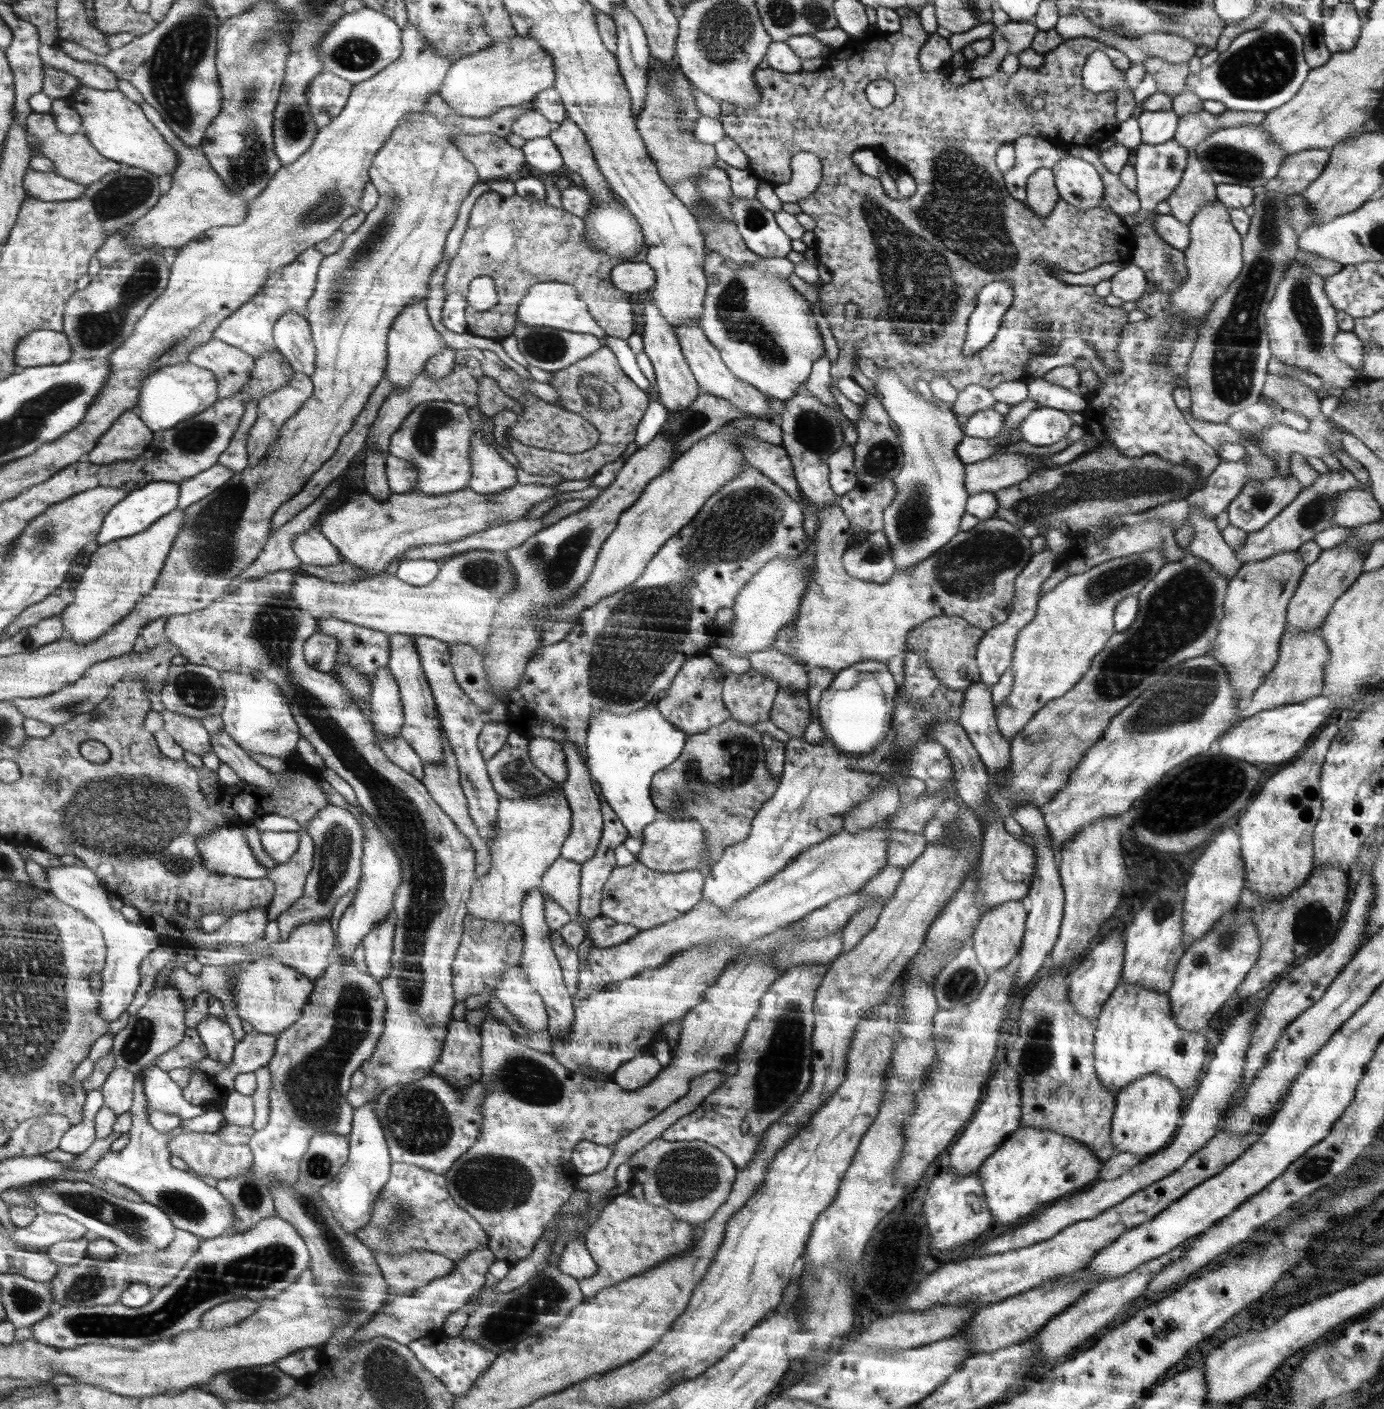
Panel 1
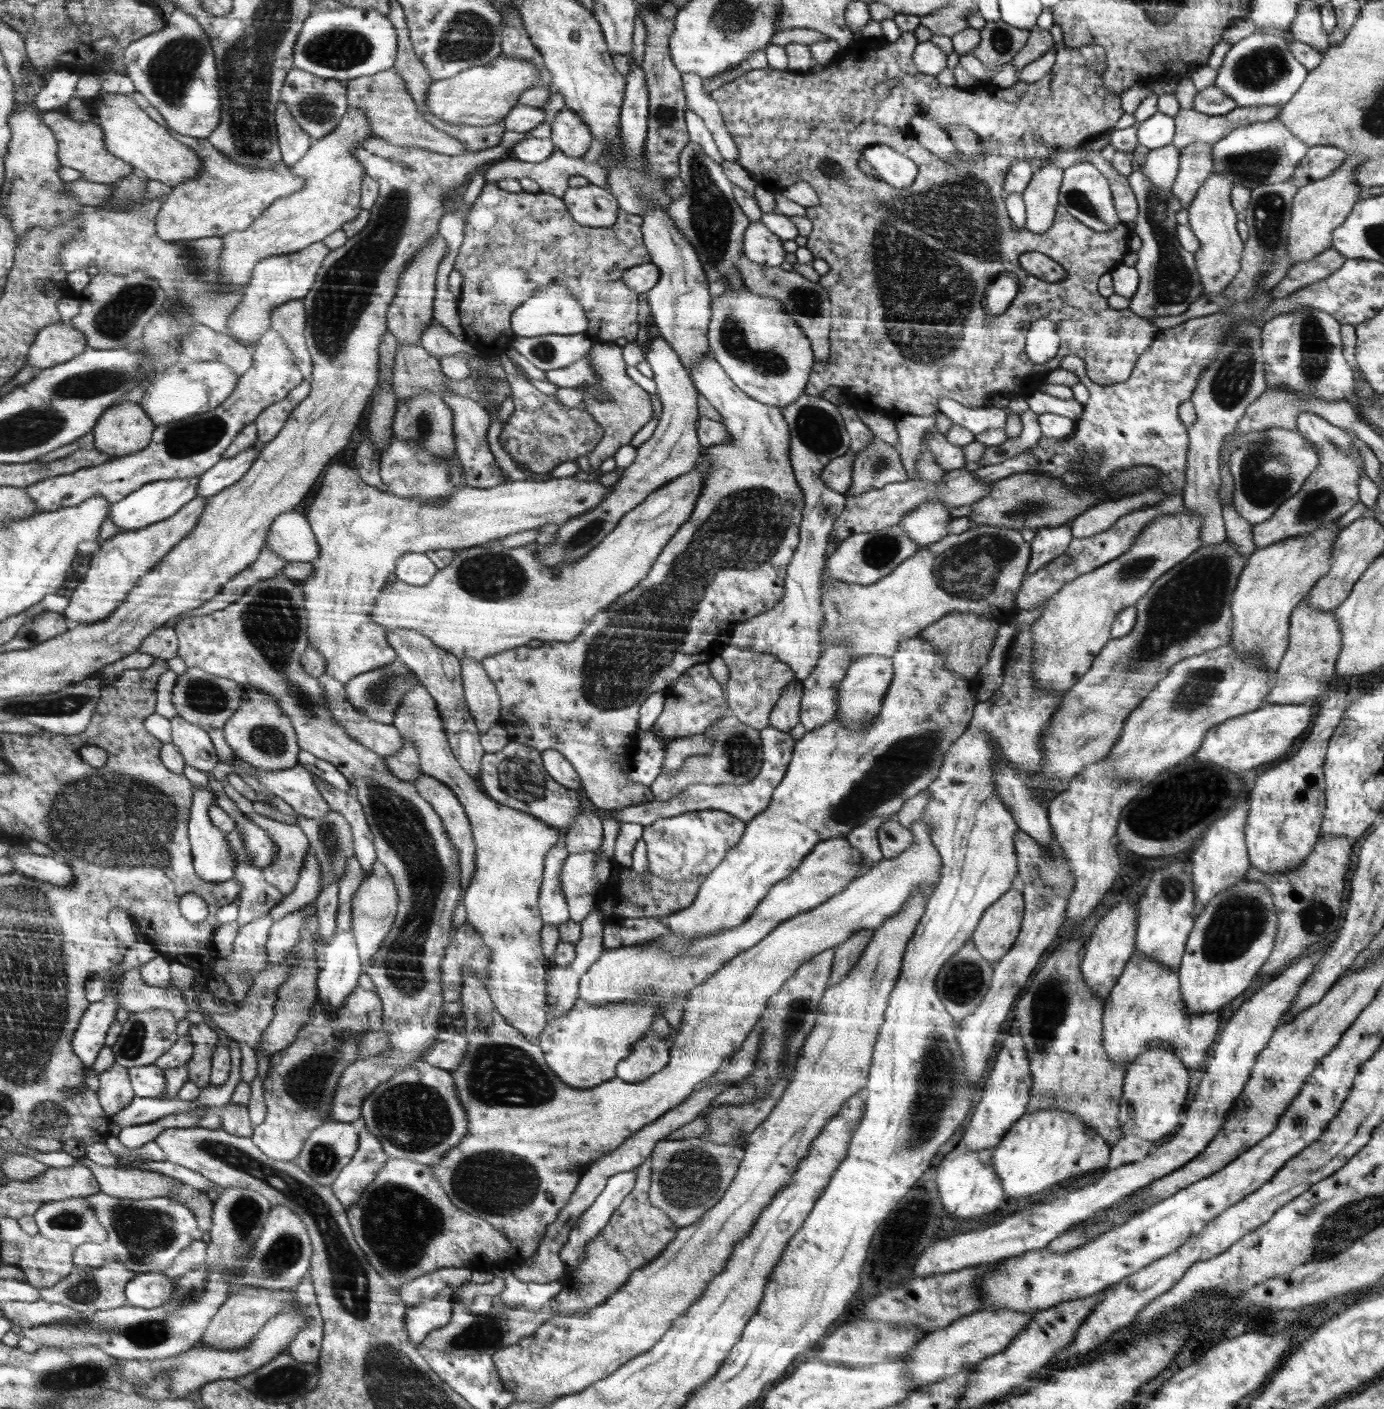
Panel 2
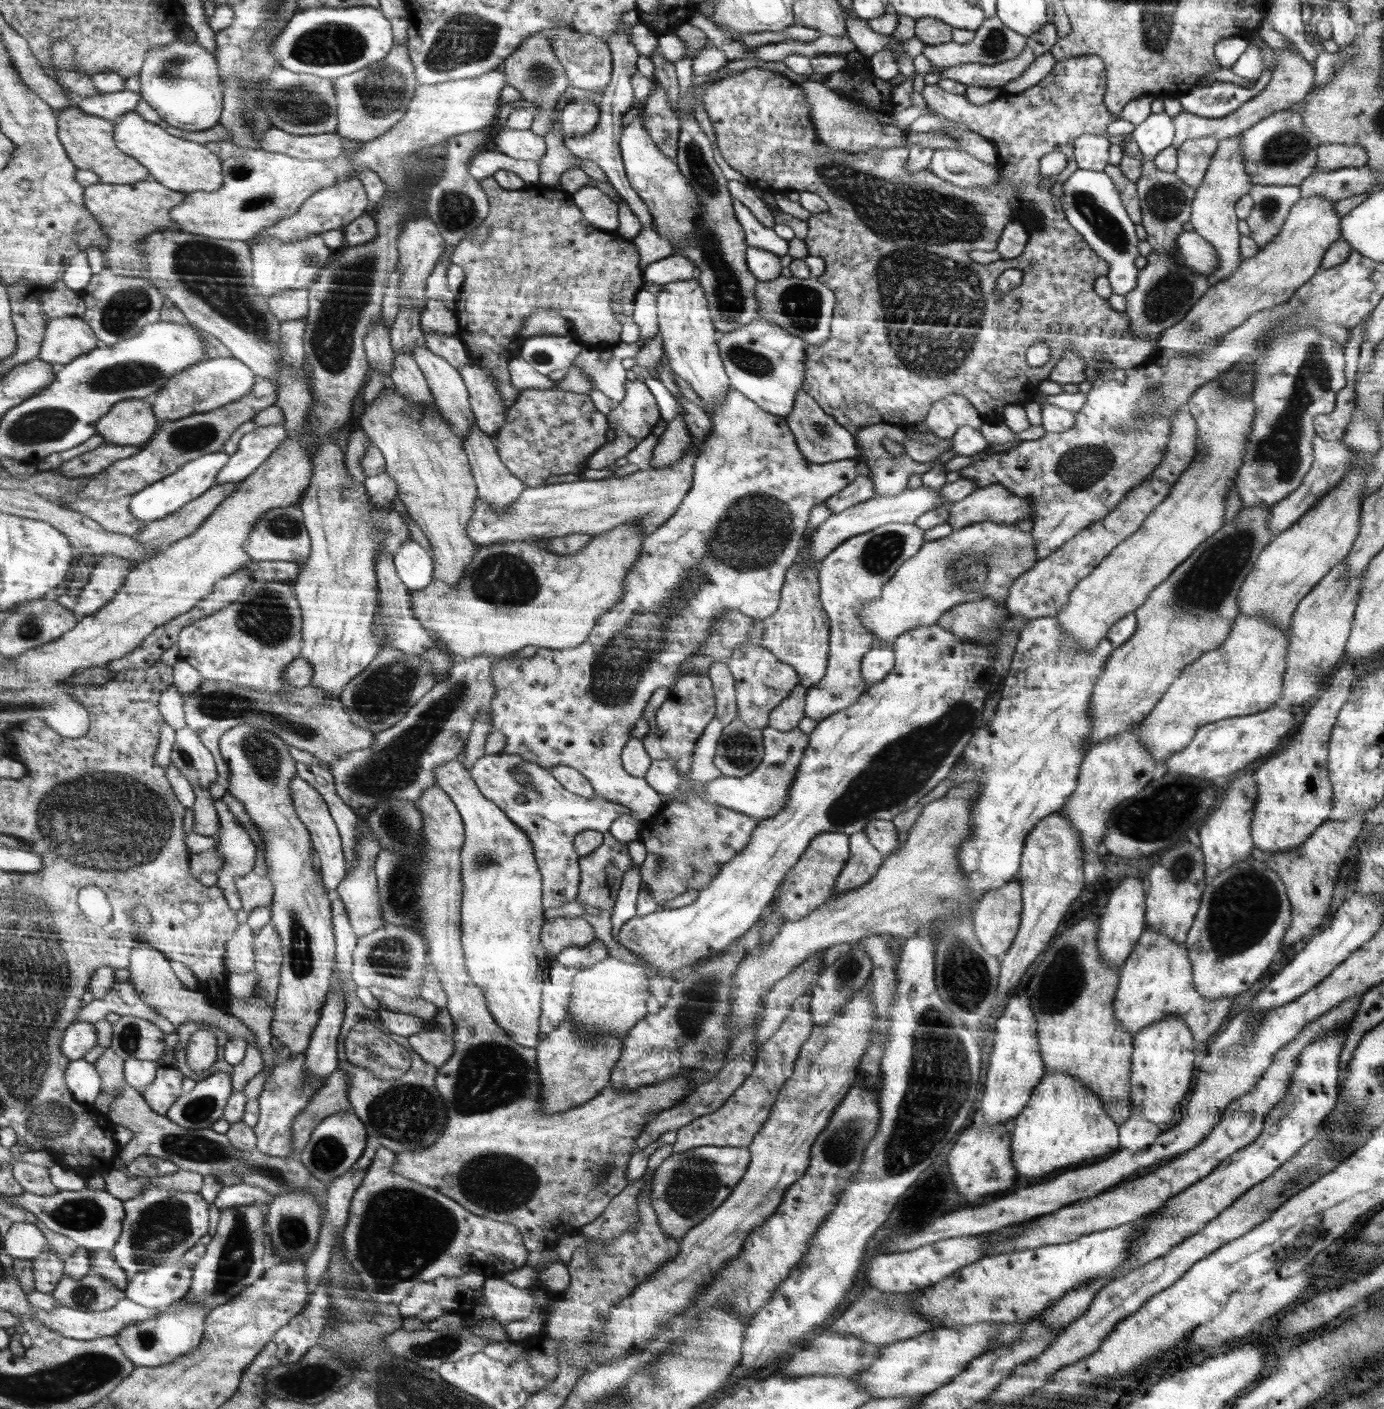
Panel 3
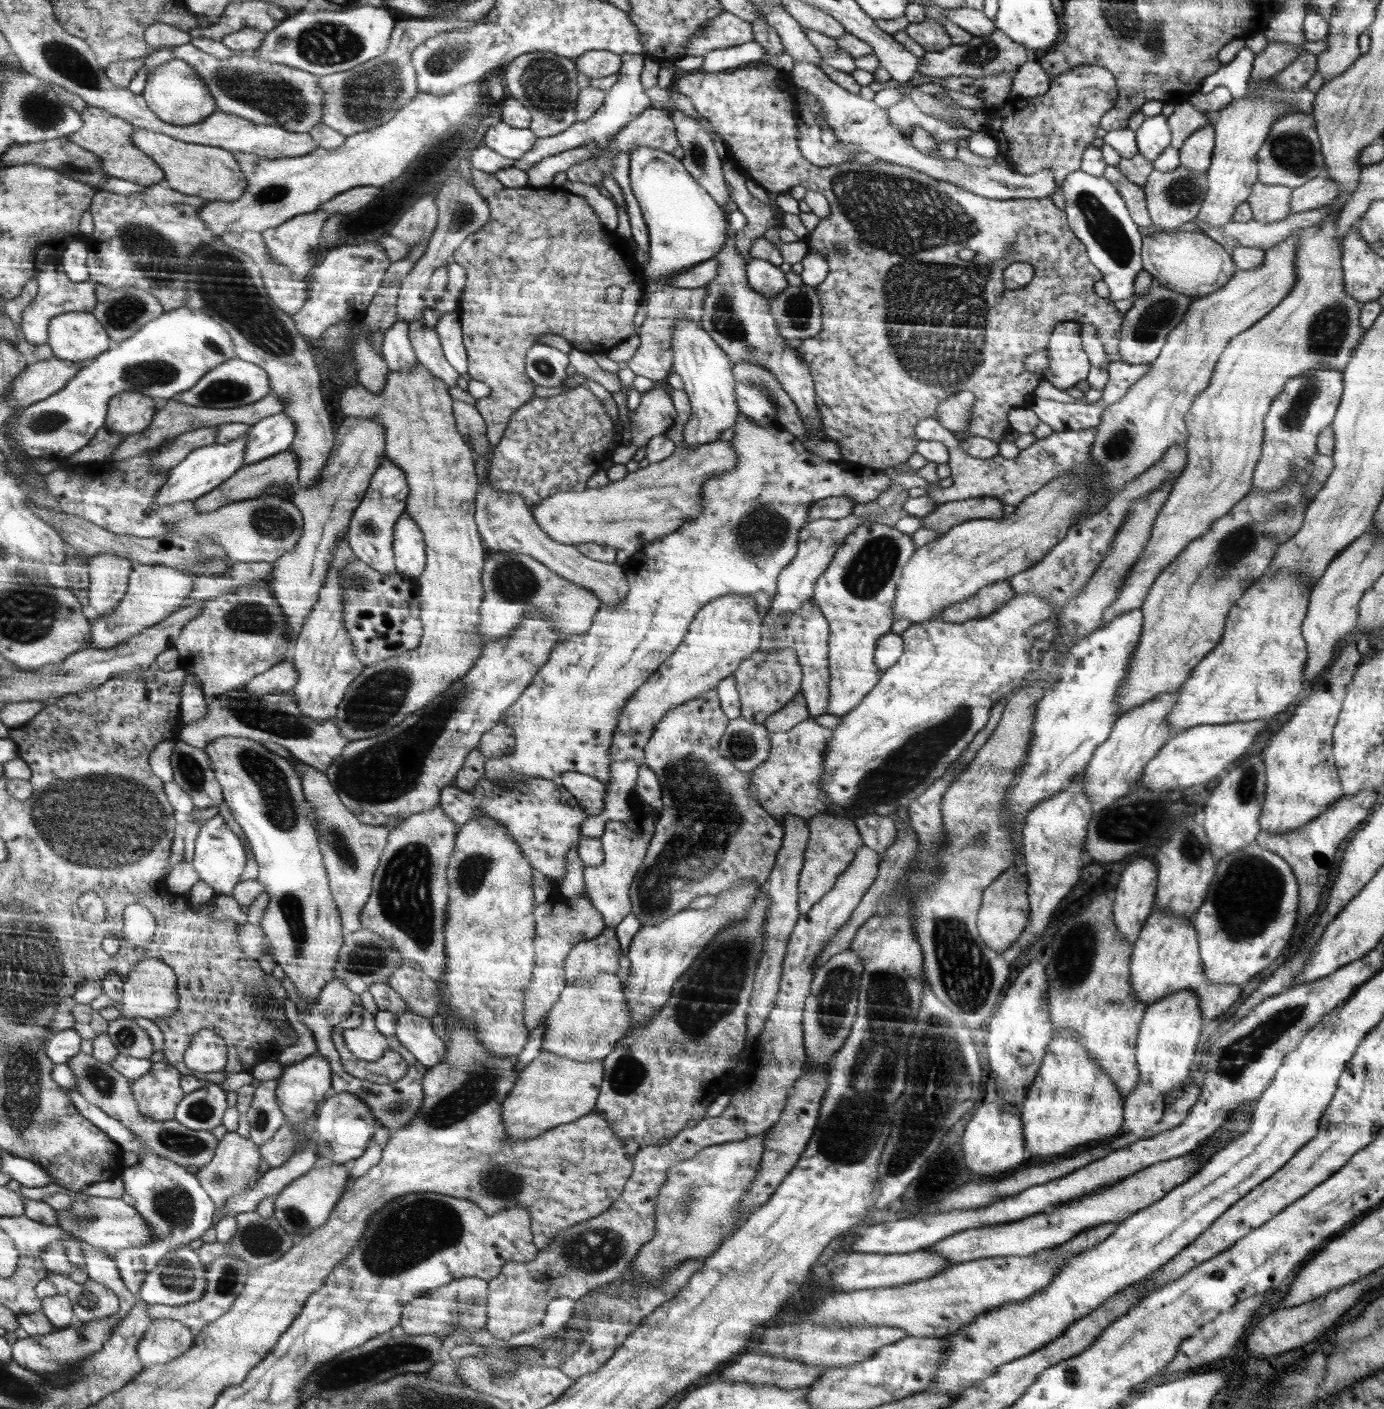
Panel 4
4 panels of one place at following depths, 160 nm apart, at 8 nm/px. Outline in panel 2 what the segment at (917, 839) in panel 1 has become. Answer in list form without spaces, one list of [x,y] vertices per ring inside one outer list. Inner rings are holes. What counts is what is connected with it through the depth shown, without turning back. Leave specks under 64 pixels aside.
[[[894,818],[888,819],[879,828],[878,837],[883,859],[900,856],[906,848],[911,846],[913,841],[911,829],[901,826]]]

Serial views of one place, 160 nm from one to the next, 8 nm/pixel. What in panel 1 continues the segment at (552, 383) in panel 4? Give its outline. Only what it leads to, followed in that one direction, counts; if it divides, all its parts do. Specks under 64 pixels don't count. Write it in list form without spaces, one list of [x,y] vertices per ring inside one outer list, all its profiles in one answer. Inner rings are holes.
[[[518,322],[515,336],[518,350],[524,355],[526,362],[530,366],[536,366],[536,368],[550,373],[569,368],[571,364],[578,363],[579,360],[595,354],[604,345],[603,340],[592,336],[592,334],[580,334],[551,326],[528,326]]]

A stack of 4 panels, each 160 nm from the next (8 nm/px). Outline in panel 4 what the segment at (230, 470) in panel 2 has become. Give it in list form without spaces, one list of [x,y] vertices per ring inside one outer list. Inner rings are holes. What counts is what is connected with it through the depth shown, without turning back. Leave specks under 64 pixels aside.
[[[283,412],[260,420],[250,426],[244,465],[260,462],[290,448],[297,428],[295,422]]]

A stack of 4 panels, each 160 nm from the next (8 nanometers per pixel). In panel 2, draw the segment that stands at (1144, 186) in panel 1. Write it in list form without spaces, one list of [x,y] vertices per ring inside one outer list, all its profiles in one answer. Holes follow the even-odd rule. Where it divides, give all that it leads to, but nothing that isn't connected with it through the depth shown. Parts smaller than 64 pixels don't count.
[[[1172,143],[1147,150],[1142,168],[1145,175],[1160,188],[1170,189],[1179,169],[1180,149]]]

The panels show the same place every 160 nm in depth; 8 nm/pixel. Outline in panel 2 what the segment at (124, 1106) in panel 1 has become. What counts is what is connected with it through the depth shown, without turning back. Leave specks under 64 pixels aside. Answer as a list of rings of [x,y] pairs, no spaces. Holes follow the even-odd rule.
[[[114,1063],[99,1074],[99,1103],[110,1116],[120,1112],[135,1097],[126,1067]]]

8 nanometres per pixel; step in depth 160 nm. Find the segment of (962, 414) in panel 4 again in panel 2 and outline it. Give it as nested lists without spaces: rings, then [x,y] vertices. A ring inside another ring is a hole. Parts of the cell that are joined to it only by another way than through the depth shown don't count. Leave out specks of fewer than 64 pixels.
[[[908,414],[895,421],[897,439],[899,440],[897,451],[900,455],[907,477],[914,480],[918,476],[916,468],[918,446],[927,430],[933,430],[936,424],[936,415],[916,416]]]

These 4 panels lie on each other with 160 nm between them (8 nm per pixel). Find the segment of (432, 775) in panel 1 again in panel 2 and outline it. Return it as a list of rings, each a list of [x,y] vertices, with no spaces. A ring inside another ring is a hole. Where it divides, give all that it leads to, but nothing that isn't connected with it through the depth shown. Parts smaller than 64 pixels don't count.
[[[420,774],[414,784],[419,790],[420,796],[430,802],[431,807],[438,813],[440,820],[446,826],[451,843],[460,853],[462,890],[465,891],[470,884],[474,871],[476,871],[476,847],[474,847],[470,821],[464,808],[456,799],[456,794],[452,793],[452,789],[440,780],[426,774]]]

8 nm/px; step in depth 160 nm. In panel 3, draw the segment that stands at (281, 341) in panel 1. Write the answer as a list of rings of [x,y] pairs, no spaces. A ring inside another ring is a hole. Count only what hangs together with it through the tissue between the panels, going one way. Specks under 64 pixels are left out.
[[[307,288],[290,289],[275,293],[276,296],[272,296],[267,303],[276,320],[280,321],[280,325],[284,321],[304,320],[304,318],[307,318],[309,312],[309,290]]]

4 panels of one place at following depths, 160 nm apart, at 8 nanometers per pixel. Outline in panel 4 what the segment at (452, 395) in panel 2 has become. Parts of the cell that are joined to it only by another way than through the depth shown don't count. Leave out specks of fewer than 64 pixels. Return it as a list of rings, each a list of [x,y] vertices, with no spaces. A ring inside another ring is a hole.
[[[416,320],[410,323],[411,344],[414,346],[418,362],[428,368],[444,386],[455,387],[461,376],[459,370],[447,360],[437,330],[425,325],[425,321]]]

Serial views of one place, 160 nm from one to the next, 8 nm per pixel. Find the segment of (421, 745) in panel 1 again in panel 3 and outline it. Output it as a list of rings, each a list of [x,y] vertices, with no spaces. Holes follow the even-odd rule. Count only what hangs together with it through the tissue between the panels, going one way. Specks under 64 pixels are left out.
[[[458,761],[444,763],[436,767],[436,785],[455,802],[463,820],[465,839],[460,850],[462,870],[461,902],[461,945],[464,966],[468,976],[484,992],[492,1016],[511,1036],[516,1044],[537,1048],[540,1041],[539,1016],[542,1014],[542,995],[544,974],[548,972],[548,962],[544,956],[544,947],[540,942],[540,933],[544,918],[540,892],[543,892],[543,880],[540,880],[539,864],[536,861],[535,845],[527,833],[510,819],[494,801],[480,793],[479,786],[472,779],[468,769]]]

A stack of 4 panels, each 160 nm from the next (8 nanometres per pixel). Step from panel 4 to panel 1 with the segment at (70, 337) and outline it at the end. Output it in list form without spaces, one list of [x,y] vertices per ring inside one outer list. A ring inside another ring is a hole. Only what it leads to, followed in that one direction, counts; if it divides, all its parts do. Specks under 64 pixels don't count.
[[[40,329],[31,332],[19,343],[16,366],[24,369],[52,364],[65,364],[72,358],[71,341],[63,331]]]

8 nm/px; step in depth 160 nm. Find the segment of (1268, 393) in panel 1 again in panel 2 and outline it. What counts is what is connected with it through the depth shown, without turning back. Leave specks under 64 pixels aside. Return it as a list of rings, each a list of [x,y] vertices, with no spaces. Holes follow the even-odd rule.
[[[1313,412],[1300,413],[1297,427],[1299,432],[1316,447],[1318,466],[1302,483],[1300,492],[1285,500],[1271,519],[1251,527],[1256,549],[1314,532],[1323,524],[1339,520],[1359,502],[1358,485],[1364,463],[1360,452],[1352,443],[1350,434]]]

